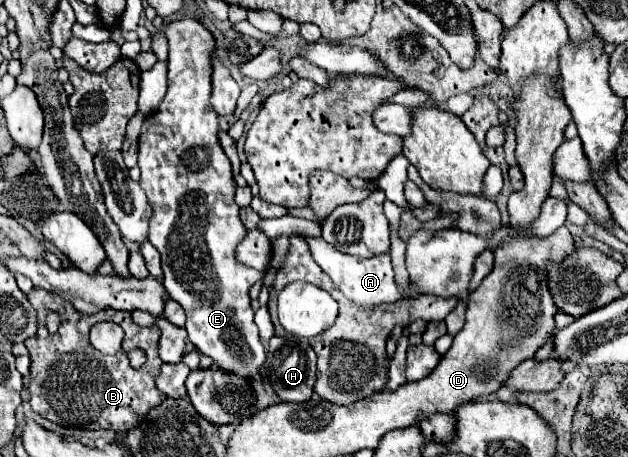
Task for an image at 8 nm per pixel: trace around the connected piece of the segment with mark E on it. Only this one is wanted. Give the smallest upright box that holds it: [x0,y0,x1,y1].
[138,17,266,379]

